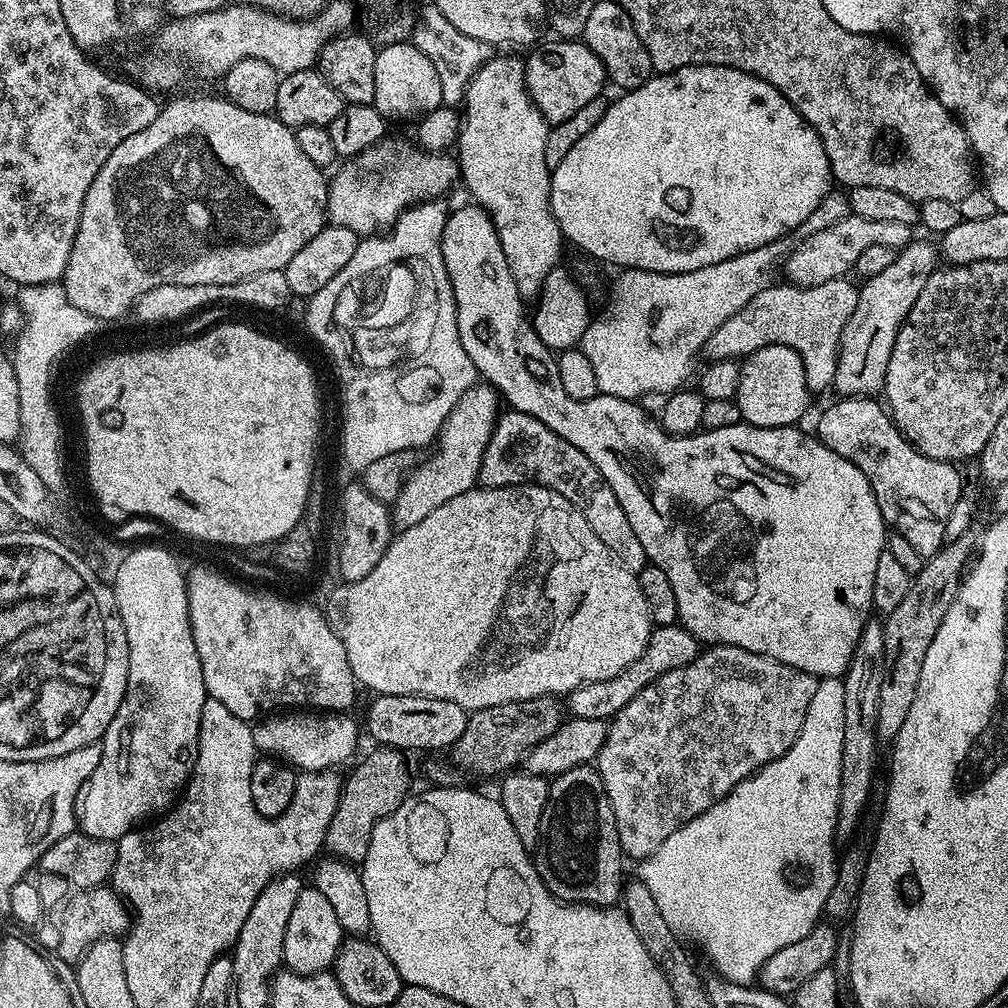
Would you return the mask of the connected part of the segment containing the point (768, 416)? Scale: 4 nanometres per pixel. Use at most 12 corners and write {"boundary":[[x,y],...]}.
{"boundary":[[790,346],[743,357],[743,423],[799,425],[814,394]]}

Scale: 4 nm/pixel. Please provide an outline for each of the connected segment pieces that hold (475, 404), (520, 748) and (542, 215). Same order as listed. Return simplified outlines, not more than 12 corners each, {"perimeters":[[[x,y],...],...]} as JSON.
{"perimeters":[[[473,384],[409,471],[397,529],[477,487],[501,397]],[[555,697],[471,713],[452,744],[461,772],[513,769],[556,732]],[[521,57],[464,91],[454,145],[514,286],[539,297],[566,244],[549,127]]]}

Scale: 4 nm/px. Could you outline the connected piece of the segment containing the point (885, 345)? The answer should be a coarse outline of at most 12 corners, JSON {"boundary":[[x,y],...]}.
{"boundary":[[913,239],[859,285],[832,388],[883,393],[938,248]]}

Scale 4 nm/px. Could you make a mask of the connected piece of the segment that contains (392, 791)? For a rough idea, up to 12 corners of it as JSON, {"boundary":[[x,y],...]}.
{"boundary":[[373,747],[343,781],[324,843],[363,862],[370,834],[410,795],[398,748]]}

